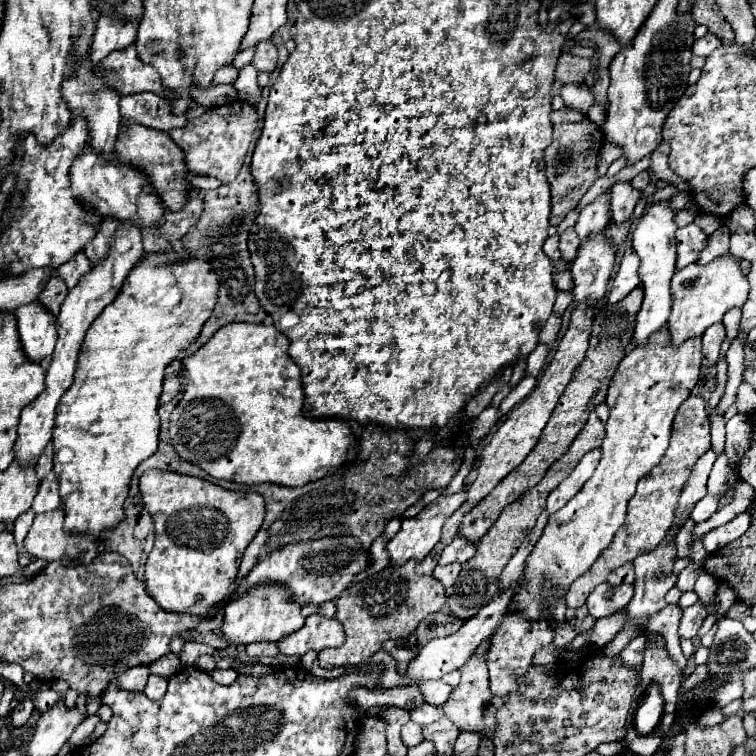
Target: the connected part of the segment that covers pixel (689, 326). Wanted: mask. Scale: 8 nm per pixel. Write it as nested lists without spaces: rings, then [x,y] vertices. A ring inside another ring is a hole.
[[[726,253],[708,265],[692,263],[672,277],[672,313],[668,319],[668,329],[672,333],[672,343],[680,345],[682,341],[702,335],[710,325],[722,321],[724,313],[732,307],[742,307],[748,299],[748,279],[740,267],[740,259],[732,253]]]

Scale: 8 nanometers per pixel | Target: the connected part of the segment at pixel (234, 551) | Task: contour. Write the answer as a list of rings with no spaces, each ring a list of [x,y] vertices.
[[[150,469],[140,477],[140,495],[156,529],[156,541],[146,561],[148,593],[164,611],[208,617],[234,589],[240,557],[264,521],[264,497],[254,491],[228,491],[204,479],[160,469]]]

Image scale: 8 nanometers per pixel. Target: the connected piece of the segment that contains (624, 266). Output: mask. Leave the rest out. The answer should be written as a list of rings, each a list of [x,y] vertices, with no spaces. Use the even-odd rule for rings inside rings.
[[[626,253],[620,261],[618,273],[612,281],[612,289],[608,293],[608,303],[618,303],[620,299],[624,299],[632,289],[636,289],[640,285],[640,277],[638,277],[638,265],[640,259],[636,253]]]

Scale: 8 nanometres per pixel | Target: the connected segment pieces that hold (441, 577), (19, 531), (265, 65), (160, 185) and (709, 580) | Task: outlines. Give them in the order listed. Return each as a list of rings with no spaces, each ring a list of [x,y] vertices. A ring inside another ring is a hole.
[[[452,563],[448,567],[436,567],[434,569],[434,577],[444,585],[444,587],[452,587],[454,581],[458,579],[458,573],[460,573],[460,565],[458,563]]]
[[[28,509],[24,515],[20,515],[20,517],[14,521],[14,537],[16,537],[16,543],[18,543],[20,547],[22,547],[22,541],[24,541],[24,537],[26,537],[26,533],[28,533],[32,521],[34,521],[34,511],[32,511],[32,509]]]
[[[262,41],[262,43],[256,47],[252,65],[254,65],[258,71],[268,71],[268,73],[272,73],[272,71],[276,69],[276,61],[278,61],[278,51],[276,51],[274,43],[272,43],[272,41]]]
[[[128,123],[120,129],[114,153],[118,153],[126,163],[136,165],[150,177],[152,187],[158,191],[168,211],[180,211],[186,205],[188,191],[192,189],[192,185],[188,181],[188,167],[184,165],[184,151],[172,141],[172,137],[166,131],[156,131],[138,123]]]
[[[702,571],[698,581],[696,581],[696,593],[700,595],[700,601],[710,607],[710,599],[716,595],[716,587],[718,587],[718,579],[712,577],[710,573]]]

